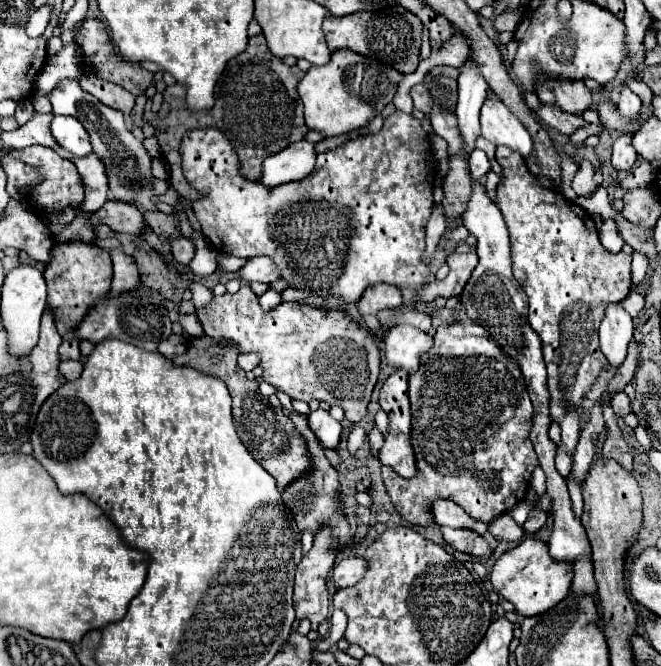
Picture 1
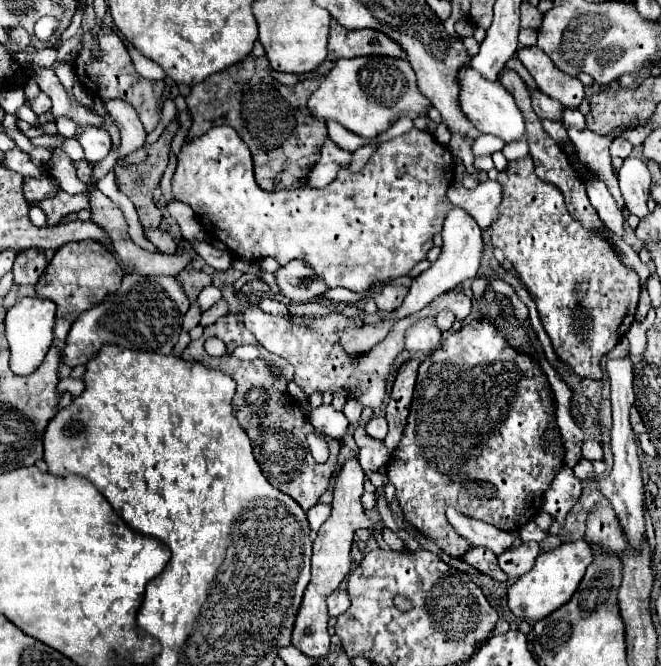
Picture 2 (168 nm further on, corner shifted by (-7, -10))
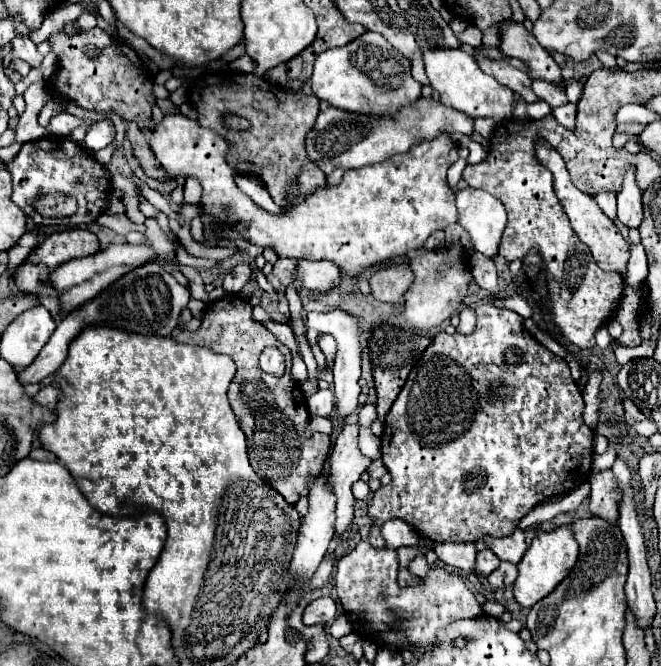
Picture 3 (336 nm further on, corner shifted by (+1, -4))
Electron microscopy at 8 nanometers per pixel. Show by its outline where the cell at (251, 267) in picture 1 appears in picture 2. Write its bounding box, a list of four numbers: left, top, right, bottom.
[275,261,329,303]

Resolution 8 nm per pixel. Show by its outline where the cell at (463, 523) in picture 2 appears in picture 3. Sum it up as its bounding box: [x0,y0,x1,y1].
[483,527,527,563]

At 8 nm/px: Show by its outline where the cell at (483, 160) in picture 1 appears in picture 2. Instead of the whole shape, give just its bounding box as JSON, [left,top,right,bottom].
[447,181,503,229]

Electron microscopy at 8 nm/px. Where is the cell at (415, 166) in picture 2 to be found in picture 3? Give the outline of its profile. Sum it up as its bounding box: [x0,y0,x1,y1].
[151,113,459,277]

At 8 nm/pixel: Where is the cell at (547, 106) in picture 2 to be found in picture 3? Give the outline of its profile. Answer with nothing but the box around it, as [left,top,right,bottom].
[475,51,539,103]

